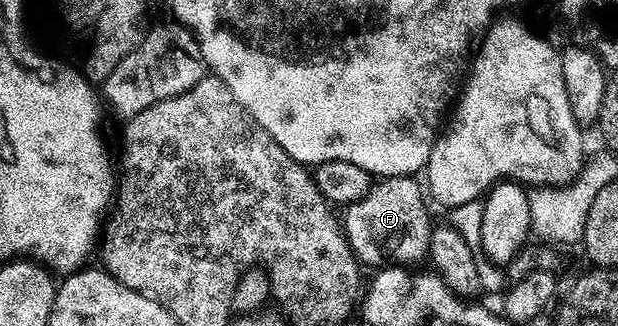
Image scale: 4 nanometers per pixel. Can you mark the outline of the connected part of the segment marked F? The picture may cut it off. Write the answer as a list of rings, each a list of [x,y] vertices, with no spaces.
[[[411,175],[384,177],[372,184],[371,190],[360,201],[346,206],[344,213],[347,214],[341,217],[343,232],[347,235],[351,250],[364,266],[379,265],[388,257],[388,262],[407,267],[410,261],[427,257],[433,220],[427,214],[428,202],[425,200],[424,186],[420,182],[418,185],[415,180]]]

